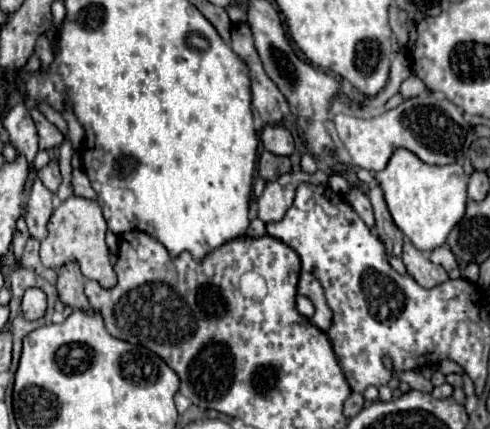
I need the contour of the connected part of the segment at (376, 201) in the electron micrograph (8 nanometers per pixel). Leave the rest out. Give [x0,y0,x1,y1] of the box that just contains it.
[368,182,404,256]

